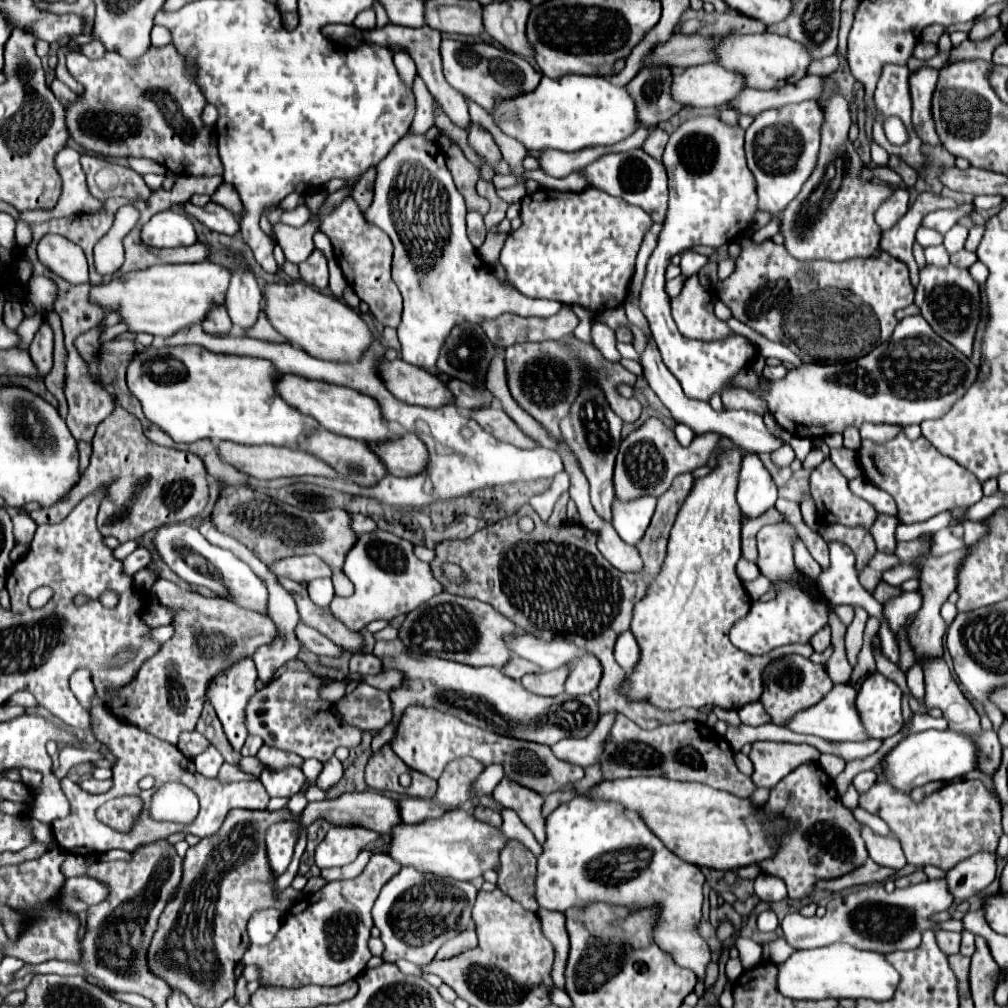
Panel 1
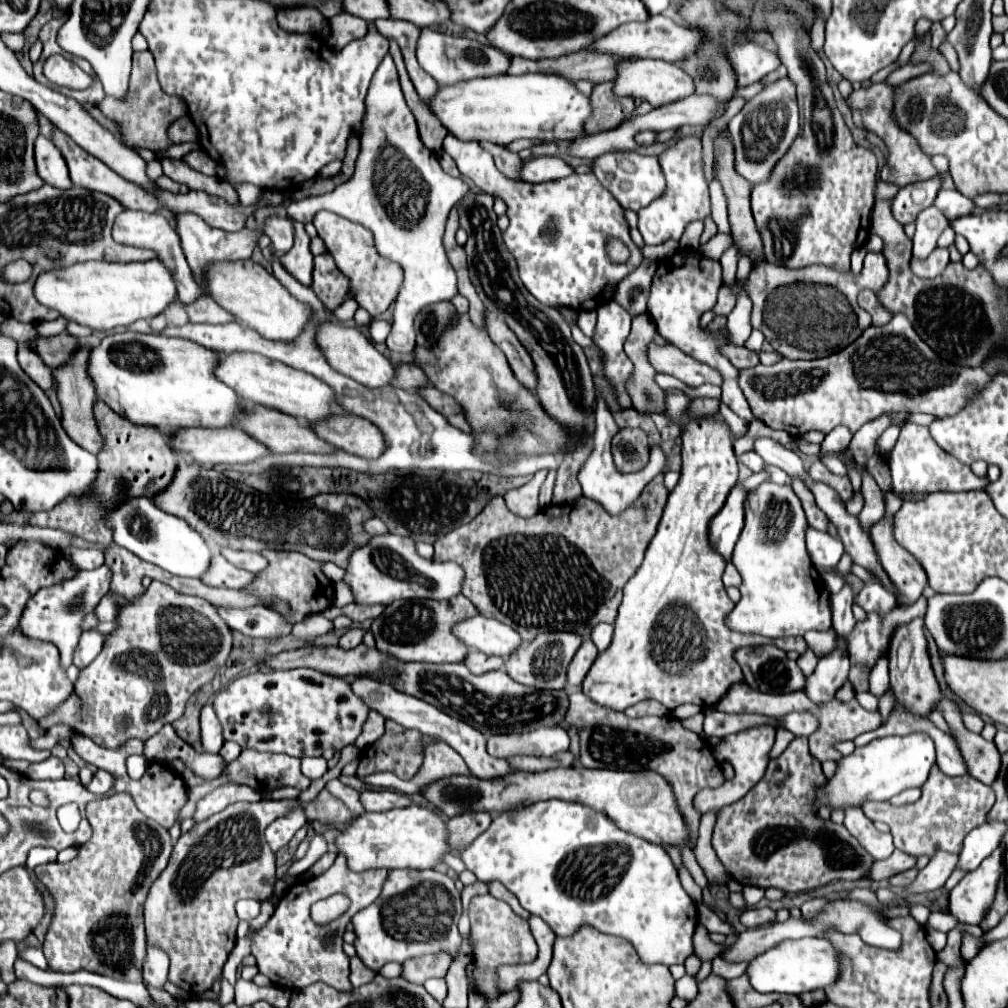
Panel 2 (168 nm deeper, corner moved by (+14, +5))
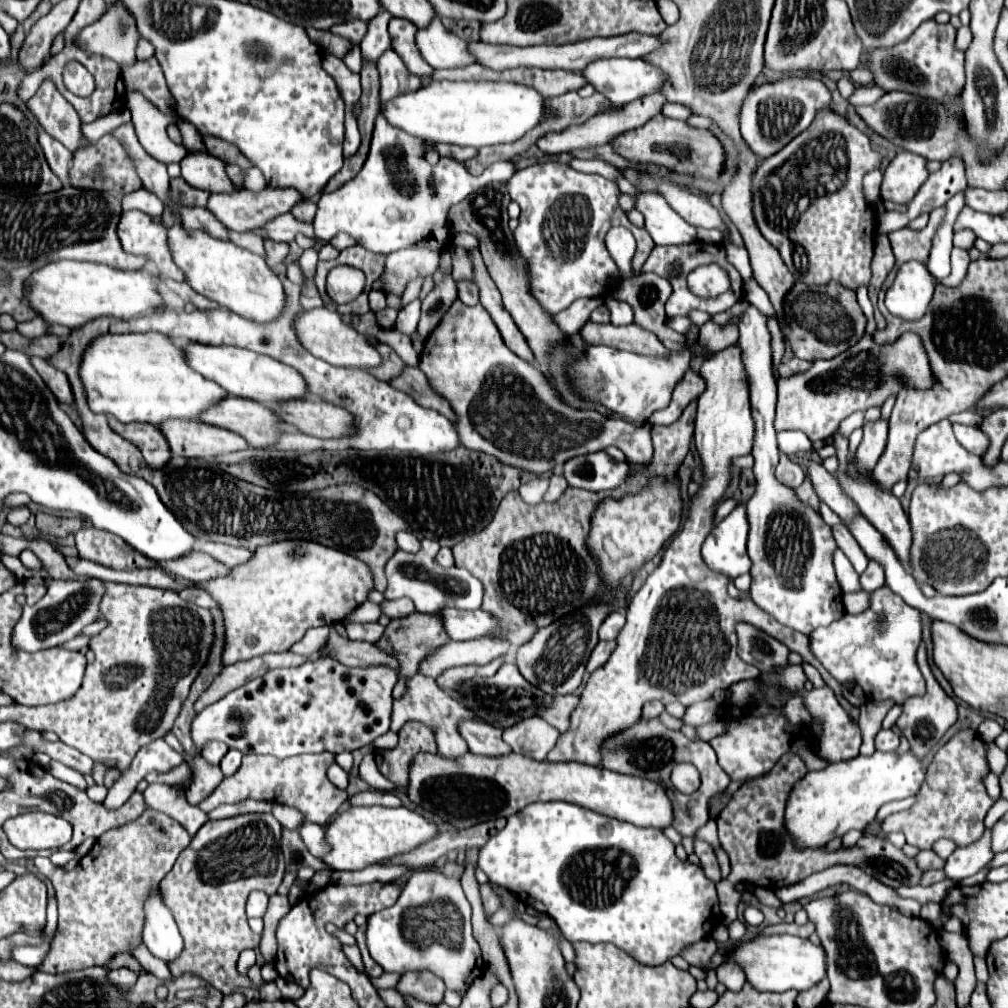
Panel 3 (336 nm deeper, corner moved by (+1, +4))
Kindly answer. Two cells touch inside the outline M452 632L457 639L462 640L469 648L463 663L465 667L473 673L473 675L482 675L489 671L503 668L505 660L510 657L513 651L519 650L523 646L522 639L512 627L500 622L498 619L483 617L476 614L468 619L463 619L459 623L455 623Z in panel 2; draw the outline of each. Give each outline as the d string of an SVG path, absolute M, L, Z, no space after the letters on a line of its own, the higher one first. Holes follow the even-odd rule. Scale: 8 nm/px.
M479 614L455 623L452 632L470 651L478 650L485 655L501 657L504 660L523 646L520 635L512 627L498 619Z
M471 650L461 663L463 663L473 675L482 675L482 673L489 673L489 671L503 668L505 660L501 657L485 655L478 650Z

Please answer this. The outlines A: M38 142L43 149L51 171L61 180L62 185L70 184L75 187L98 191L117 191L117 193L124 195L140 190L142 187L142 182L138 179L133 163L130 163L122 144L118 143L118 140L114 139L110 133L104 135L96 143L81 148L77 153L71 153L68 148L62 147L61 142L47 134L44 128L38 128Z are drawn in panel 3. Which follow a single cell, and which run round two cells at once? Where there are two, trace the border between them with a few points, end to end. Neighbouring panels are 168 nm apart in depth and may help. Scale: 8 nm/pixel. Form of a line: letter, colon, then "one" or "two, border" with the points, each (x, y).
A: two, border (74, 153), (68, 169), (69, 183)

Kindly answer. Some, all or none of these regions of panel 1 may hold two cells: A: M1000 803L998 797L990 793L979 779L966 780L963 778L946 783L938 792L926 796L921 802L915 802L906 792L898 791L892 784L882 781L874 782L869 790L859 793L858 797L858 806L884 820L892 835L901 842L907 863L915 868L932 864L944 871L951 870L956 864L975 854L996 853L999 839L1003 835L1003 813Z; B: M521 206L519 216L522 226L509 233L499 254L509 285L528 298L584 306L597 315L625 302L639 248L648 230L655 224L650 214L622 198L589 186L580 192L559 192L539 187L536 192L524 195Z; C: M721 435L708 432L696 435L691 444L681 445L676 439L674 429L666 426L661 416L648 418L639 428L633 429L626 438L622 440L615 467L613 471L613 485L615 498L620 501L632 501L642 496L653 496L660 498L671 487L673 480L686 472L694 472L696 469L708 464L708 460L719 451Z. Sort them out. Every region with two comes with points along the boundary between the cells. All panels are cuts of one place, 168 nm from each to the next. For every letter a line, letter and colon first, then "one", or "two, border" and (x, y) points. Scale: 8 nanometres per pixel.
A: one
B: one
C: one

